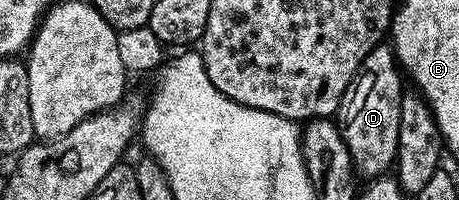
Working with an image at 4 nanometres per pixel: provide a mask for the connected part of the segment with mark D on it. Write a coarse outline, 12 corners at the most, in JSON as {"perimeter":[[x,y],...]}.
{"perimeter":[[389,44],[364,59],[336,124],[355,174],[398,155],[403,74]]}

